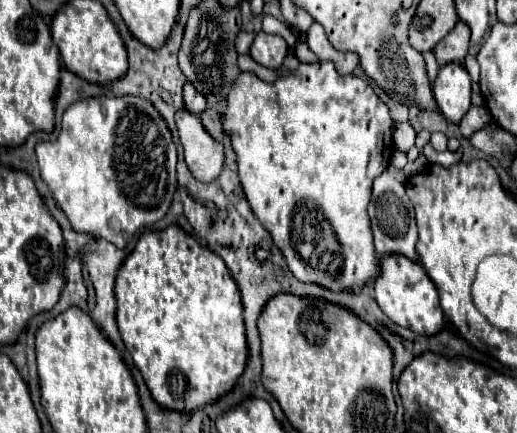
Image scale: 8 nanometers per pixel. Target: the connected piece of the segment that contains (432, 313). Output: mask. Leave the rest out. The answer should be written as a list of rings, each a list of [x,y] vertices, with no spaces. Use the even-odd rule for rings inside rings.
[[[384,255],[380,261],[380,275],[374,281],[376,303],[396,325],[402,325],[420,335],[436,335],[444,327],[444,311],[440,307],[438,291],[428,279],[424,267],[404,255]]]

